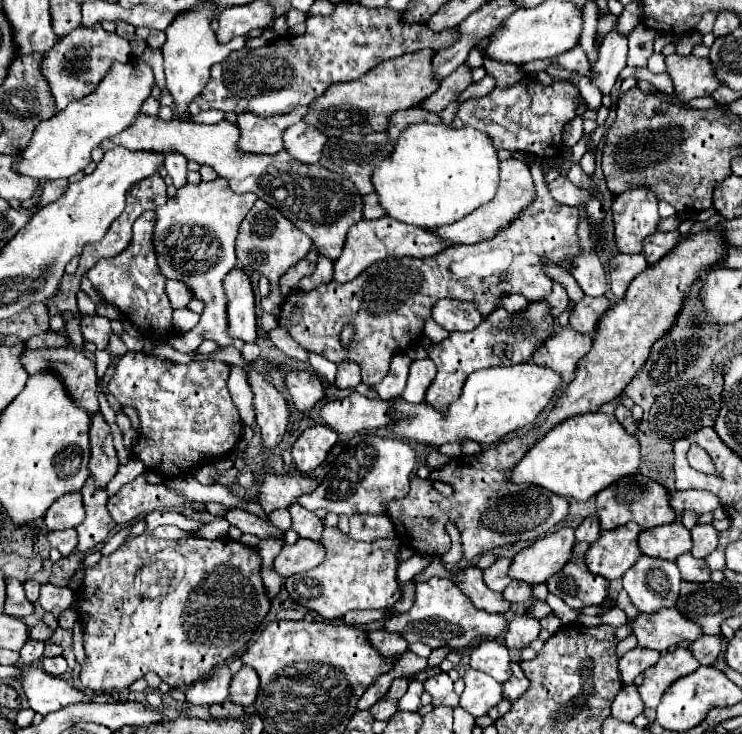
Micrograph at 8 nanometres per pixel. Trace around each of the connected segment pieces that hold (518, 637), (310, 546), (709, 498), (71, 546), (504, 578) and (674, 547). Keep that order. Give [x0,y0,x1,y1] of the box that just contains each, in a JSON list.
[[505,614,541,650],[275,538,325,576],[671,490,721,516],[49,530,77,558],[485,558,511,592],[639,520,693,560]]

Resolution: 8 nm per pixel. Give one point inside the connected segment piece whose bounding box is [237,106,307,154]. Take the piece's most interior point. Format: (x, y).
(261, 135)

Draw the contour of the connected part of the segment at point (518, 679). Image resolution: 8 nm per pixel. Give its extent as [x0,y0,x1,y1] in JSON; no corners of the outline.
[503,662,529,702]

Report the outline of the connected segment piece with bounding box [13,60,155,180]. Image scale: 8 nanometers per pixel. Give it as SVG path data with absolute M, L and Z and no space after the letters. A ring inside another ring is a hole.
M133 60L127 64L113 62L103 82L99 82L99 86L87 98L71 102L71 106L35 128L29 146L21 152L23 160L15 164L13 170L37 180L69 178L77 174L91 162L91 150L95 146L99 146L107 138L121 134L127 126L131 126L131 122L135 122L141 104L151 96L153 86L155 78L149 64L141 60Z

